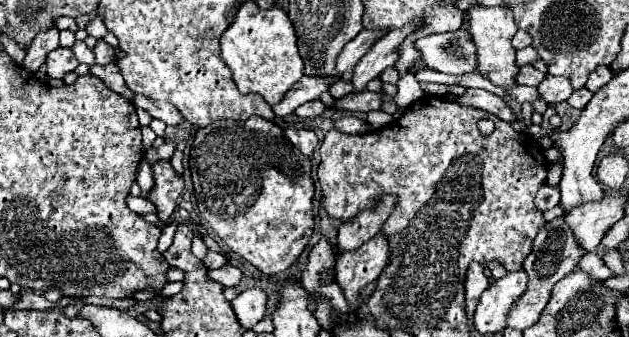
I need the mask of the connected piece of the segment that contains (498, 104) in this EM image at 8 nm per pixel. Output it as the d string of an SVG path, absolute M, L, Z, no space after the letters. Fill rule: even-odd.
M467 88L461 96L455 98L457 104L461 106L471 106L471 108L481 108L485 112L491 112L495 116L499 116L505 122L513 122L517 120L513 110L507 106L507 102L487 90L479 90L479 88Z

